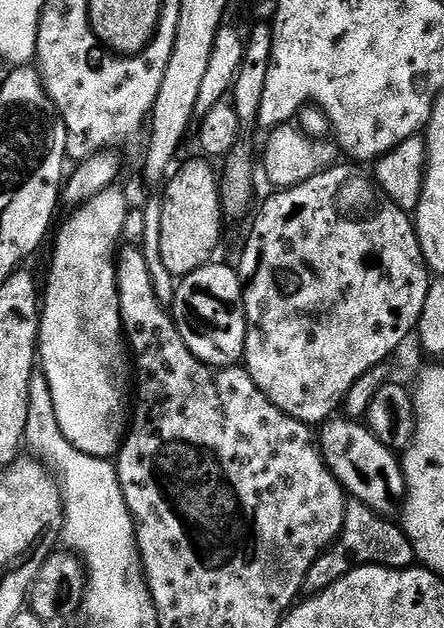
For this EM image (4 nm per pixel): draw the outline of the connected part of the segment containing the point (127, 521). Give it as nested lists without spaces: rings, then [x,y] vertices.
[[[43,375],[33,376],[30,395],[31,412],[28,415],[26,441],[45,457],[43,460],[58,478],[66,533],[72,536],[73,550],[77,554],[88,553],[92,561],[128,561],[128,553],[132,553],[132,540],[136,538],[136,527],[133,524],[133,510],[128,510],[124,502],[125,490],[117,466],[111,460],[78,451],[60,436],[58,419],[52,413],[48,396],[48,380]]]

